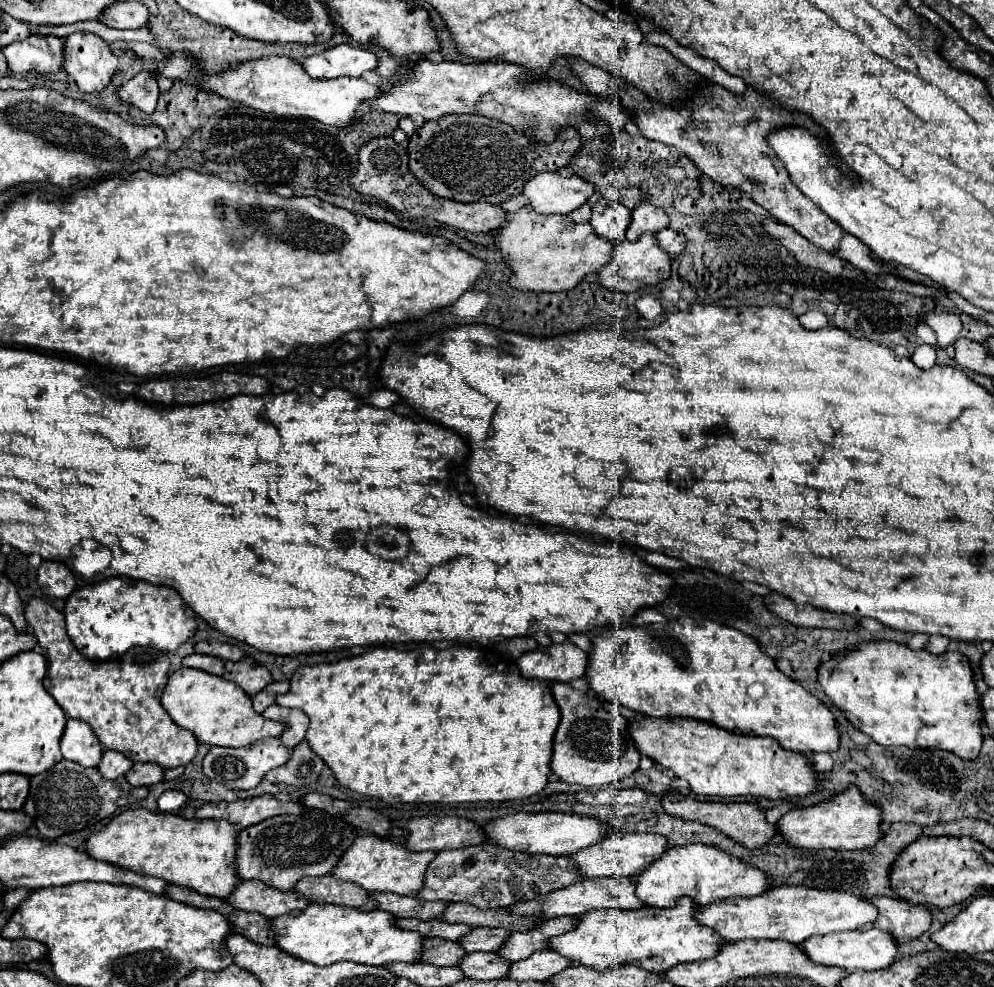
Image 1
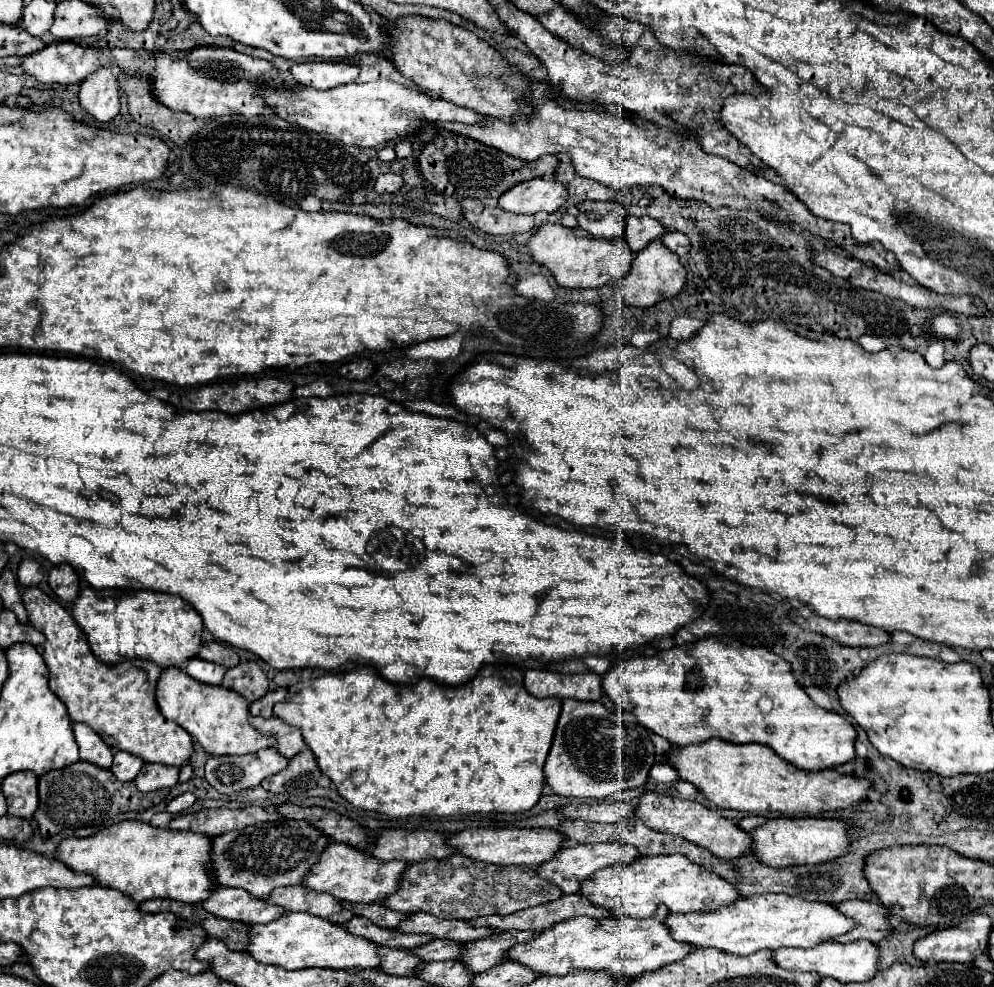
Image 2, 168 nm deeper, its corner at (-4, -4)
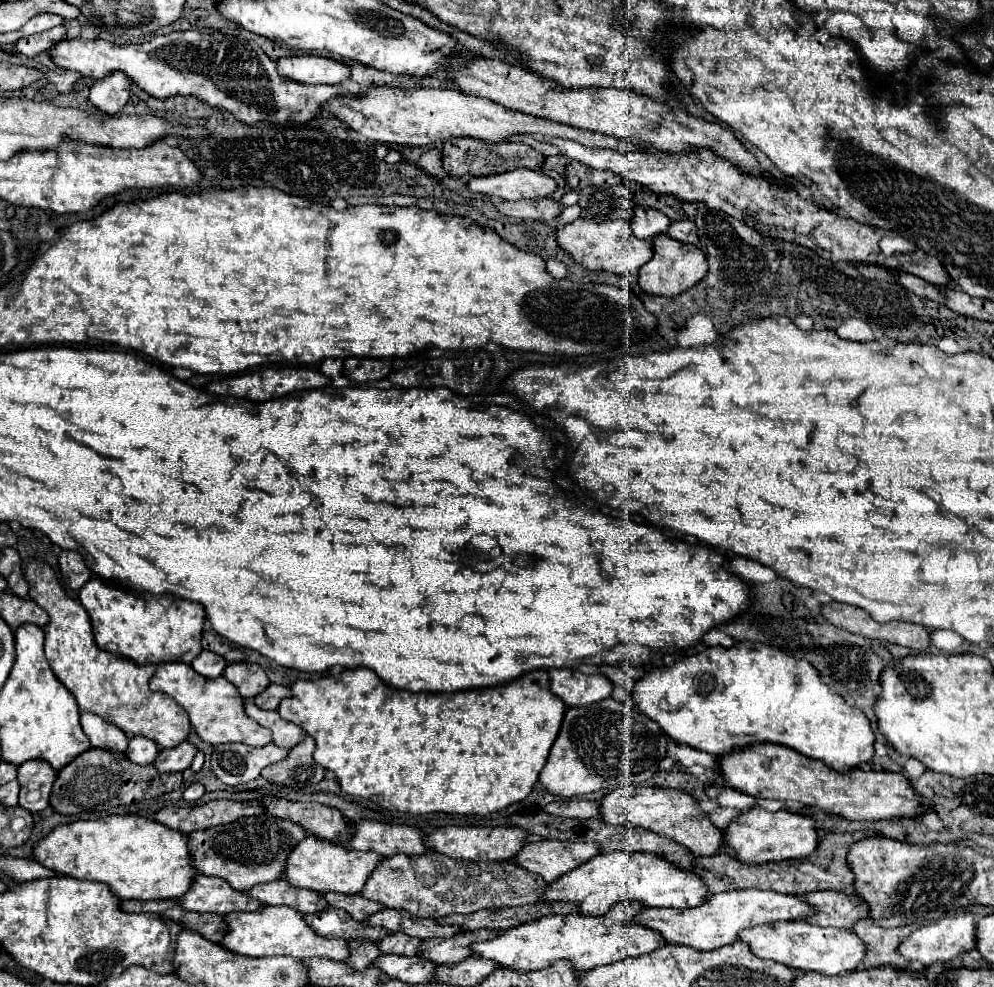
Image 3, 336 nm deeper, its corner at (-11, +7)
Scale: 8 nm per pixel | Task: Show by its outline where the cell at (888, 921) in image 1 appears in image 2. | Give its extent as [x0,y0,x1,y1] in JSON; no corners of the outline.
[834,900,892,942]

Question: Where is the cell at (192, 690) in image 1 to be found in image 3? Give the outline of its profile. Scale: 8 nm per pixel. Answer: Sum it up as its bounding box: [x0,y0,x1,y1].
[149,663,273,747]

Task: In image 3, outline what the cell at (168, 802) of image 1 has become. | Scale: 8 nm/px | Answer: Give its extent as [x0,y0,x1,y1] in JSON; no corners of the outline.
[183,783,205,801]

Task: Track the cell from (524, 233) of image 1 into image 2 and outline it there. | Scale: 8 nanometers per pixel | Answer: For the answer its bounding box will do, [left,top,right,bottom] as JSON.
[528,224,634,288]

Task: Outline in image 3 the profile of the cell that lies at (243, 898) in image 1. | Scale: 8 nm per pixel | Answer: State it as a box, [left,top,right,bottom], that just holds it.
[179,875,265,915]

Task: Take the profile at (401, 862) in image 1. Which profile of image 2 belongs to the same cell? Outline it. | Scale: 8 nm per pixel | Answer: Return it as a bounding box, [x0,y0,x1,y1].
[302,842,408,902]

